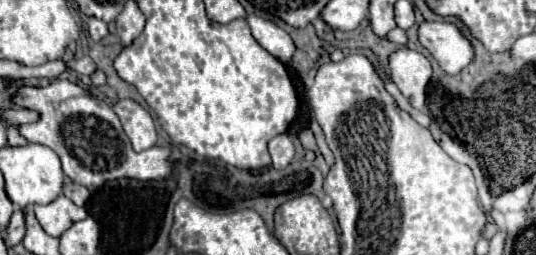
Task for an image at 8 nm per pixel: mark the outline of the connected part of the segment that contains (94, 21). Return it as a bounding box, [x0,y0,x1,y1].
[89,18,107,40]

